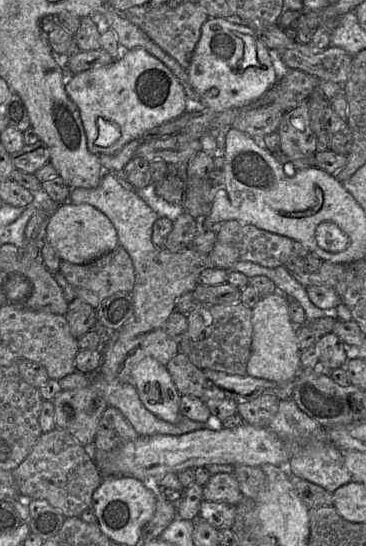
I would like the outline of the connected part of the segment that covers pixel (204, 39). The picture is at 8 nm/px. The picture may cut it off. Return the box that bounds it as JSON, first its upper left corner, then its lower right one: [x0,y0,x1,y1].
[186,17,290,112]

